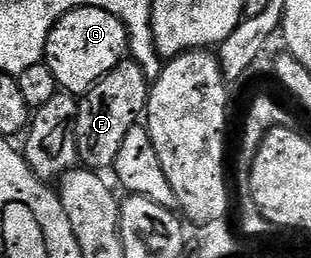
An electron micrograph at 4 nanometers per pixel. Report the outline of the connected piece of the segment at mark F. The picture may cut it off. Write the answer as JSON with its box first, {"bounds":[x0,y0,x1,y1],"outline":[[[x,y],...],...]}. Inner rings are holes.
{"bounds":[75,60,150,171],"outline":[[[126,60],[111,68],[111,72],[100,78],[78,101],[75,144],[82,167],[97,171],[113,165],[127,132],[142,121],[145,105],[149,103],[150,85],[139,64]]]}

